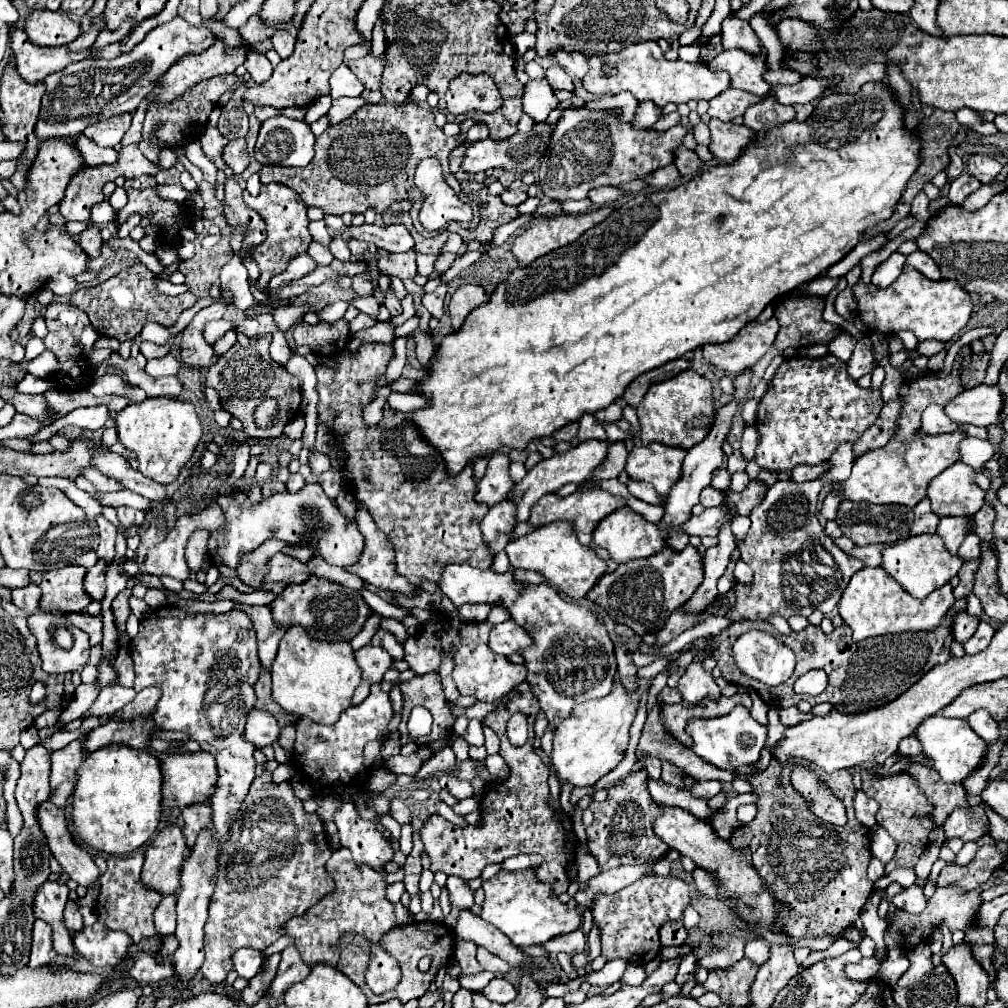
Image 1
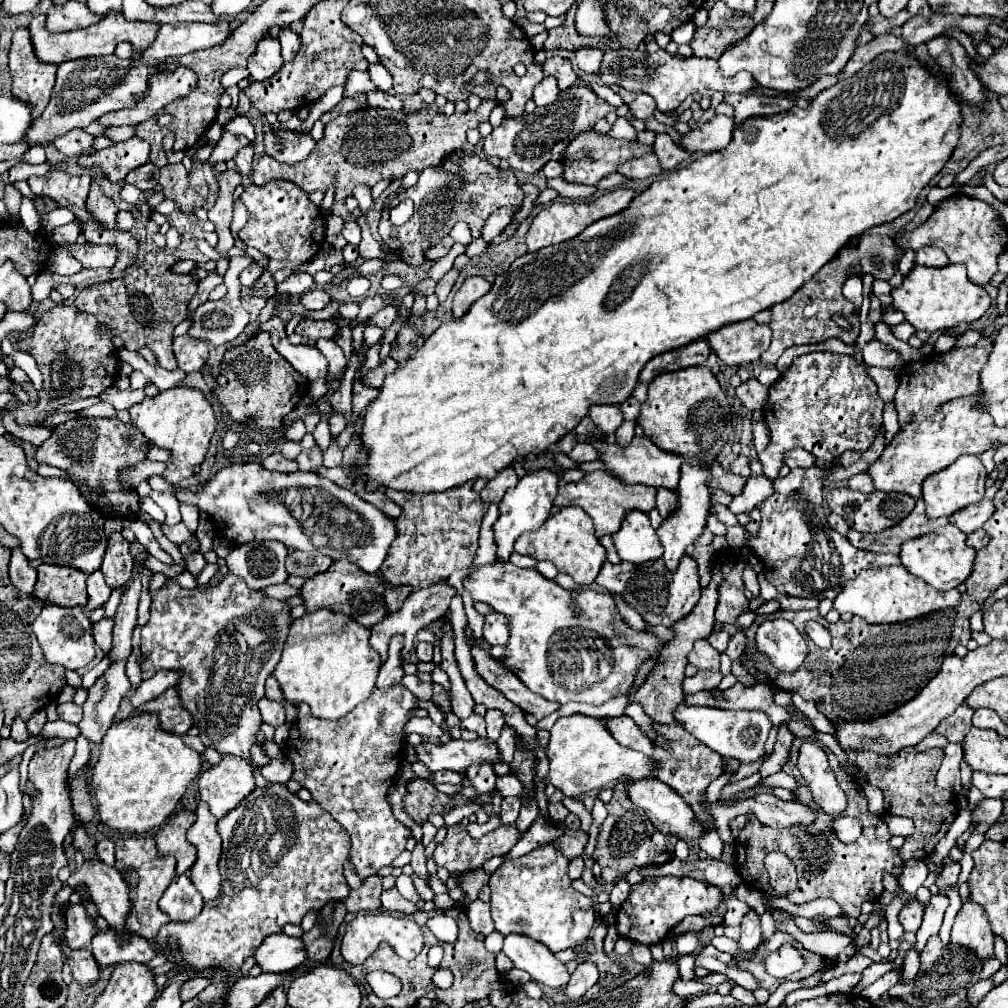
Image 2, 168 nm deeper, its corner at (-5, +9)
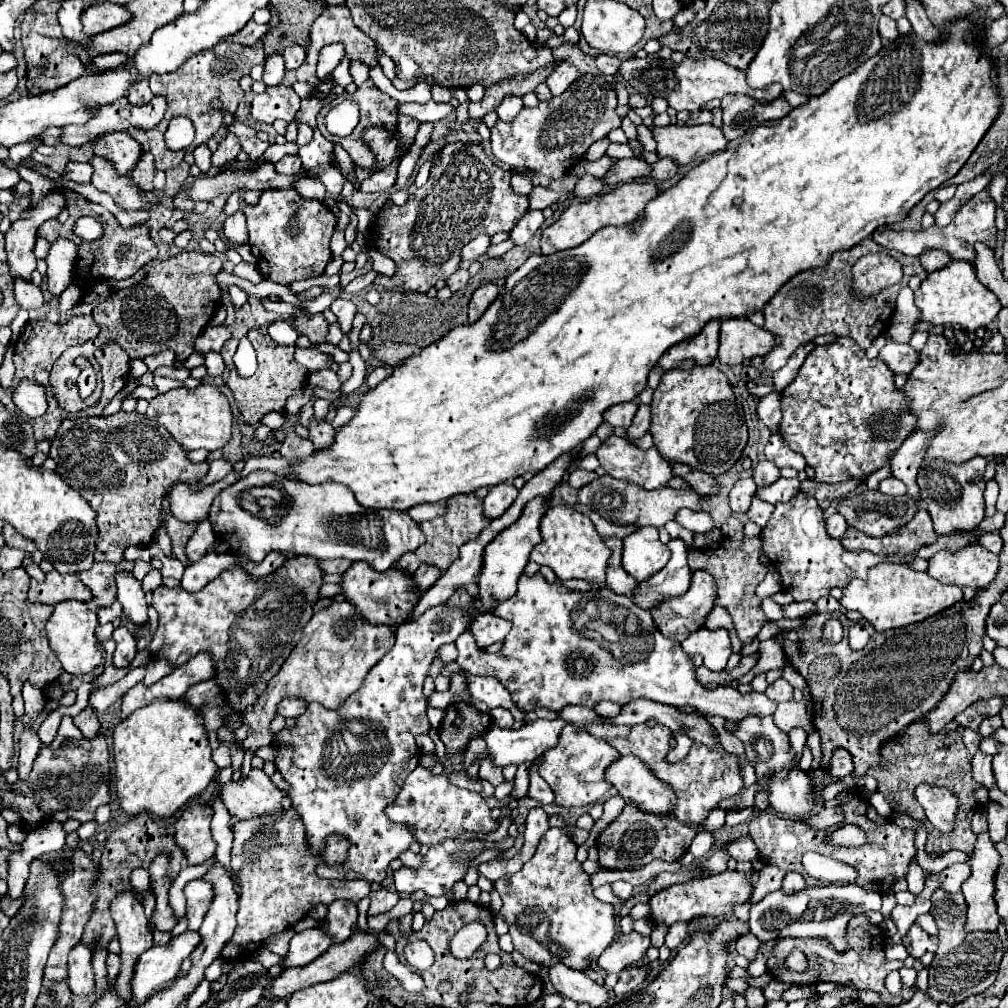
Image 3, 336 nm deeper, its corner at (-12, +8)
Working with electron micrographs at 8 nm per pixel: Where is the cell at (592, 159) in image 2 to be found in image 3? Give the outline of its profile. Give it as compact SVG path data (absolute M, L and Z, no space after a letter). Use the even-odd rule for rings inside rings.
M604 154L602 158L598 158L598 160L590 162L590 164L584 164L584 166L582 166L582 170L584 170L584 172L590 172L590 174L592 174L592 176L596 176L596 178L604 178L604 176L606 176L606 172L612 168L612 164L616 164L616 160Z

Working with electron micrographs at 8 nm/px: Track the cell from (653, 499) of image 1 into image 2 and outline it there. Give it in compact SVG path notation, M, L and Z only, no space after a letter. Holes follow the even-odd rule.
M659 487L659 495L657 495L657 509L661 513L663 519L667 519L677 507L677 497L673 491L667 491L665 487Z

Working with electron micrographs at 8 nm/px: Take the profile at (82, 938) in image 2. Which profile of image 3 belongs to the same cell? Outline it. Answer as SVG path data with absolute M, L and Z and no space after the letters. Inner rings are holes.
M78 942L68 956L68 986L78 996L94 992L94 970L92 970L92 948Z

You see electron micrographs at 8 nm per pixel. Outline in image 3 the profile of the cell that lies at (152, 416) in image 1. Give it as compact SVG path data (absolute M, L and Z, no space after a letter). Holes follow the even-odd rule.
M198 384L194 390L176 388L166 394L158 394L150 400L146 416L156 418L158 424L162 424L178 444L182 444L184 450L220 450L230 440L230 428L232 428L232 412L230 404L224 394L212 384Z

